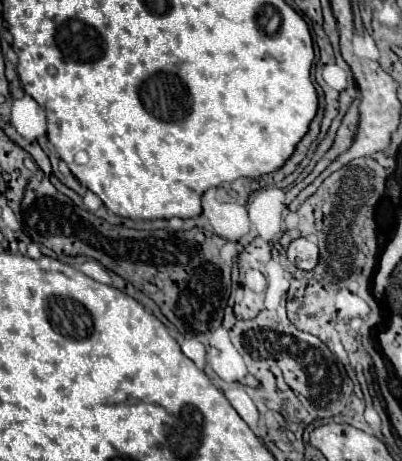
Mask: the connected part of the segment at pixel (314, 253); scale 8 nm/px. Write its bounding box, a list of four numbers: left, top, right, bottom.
[288,237,318,271]

